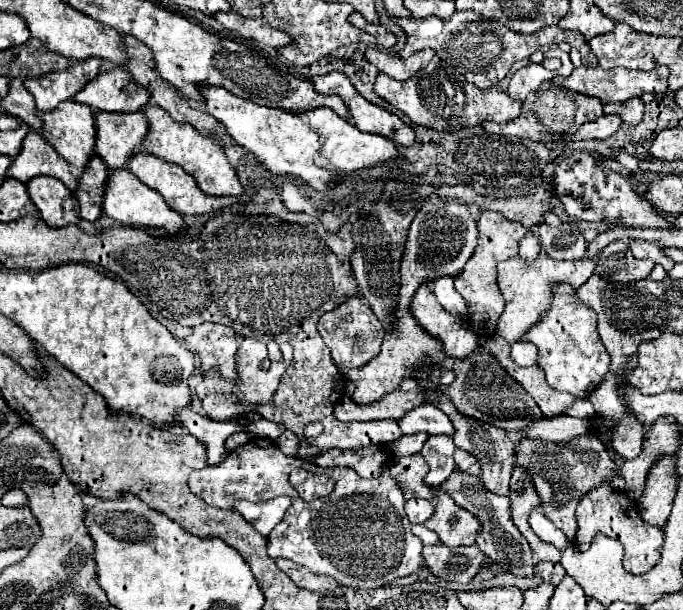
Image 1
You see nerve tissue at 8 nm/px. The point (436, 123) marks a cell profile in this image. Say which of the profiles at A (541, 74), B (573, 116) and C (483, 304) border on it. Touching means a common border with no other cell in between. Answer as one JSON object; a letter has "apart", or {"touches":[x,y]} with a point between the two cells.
{"A":{"touches":[508,89]},"B":{"touches":[504,122]},"C":"apart"}

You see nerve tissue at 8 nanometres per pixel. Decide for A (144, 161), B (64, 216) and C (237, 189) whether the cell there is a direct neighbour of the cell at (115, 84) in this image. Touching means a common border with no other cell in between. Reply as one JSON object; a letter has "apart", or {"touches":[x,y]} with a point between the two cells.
{"A":"apart","B":"apart","C":{"touches":[145,104]}}

